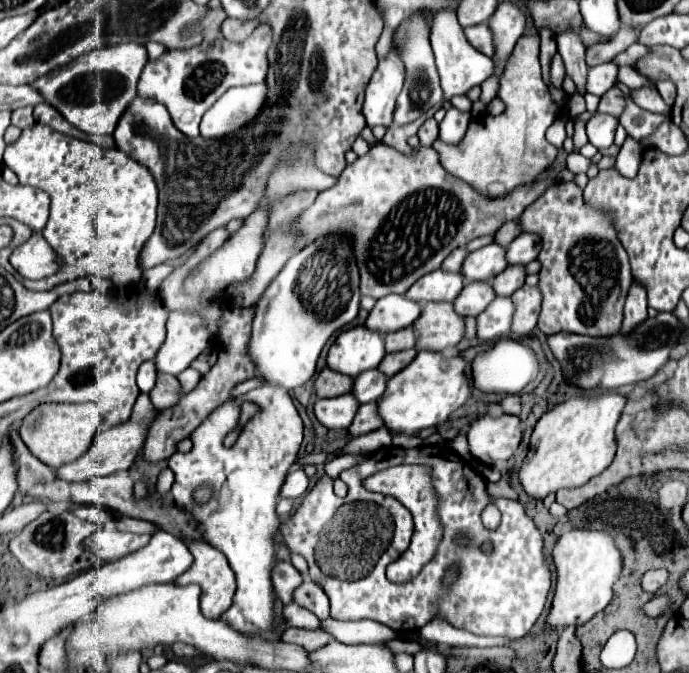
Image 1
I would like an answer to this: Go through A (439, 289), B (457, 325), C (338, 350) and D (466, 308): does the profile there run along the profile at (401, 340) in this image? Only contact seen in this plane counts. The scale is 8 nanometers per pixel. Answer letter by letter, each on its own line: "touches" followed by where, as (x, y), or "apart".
A: apart
B: touches (415, 335)
C: touches (383, 344)
D: apart

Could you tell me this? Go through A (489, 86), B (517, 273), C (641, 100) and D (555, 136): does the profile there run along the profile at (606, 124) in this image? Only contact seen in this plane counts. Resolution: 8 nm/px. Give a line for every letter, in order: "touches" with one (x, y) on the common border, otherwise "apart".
A: apart
B: apart
C: apart
D: apart

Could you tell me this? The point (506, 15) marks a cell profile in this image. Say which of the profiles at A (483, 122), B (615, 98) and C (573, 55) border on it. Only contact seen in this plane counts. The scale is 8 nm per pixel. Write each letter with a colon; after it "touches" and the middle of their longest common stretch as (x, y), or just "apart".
A: touches (516, 43)
B: apart
C: apart

